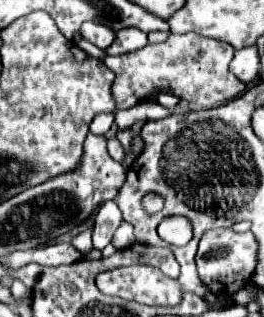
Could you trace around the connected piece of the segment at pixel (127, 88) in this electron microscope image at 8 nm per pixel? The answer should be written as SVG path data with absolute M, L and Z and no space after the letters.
M183 33L171 35L165 43L147 45L135 53L105 57L103 63L115 73L113 95L119 109L131 109L135 103L141 103L157 93L171 93L189 101L193 107L215 107L227 99L243 95L245 91L245 85L229 73L233 53L235 49L227 43L219 43L215 39L211 41L195 33Z

